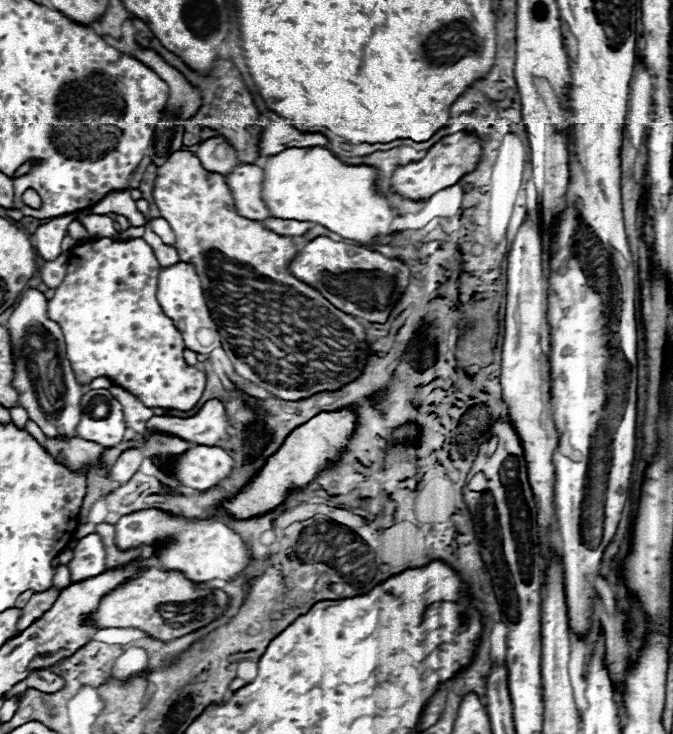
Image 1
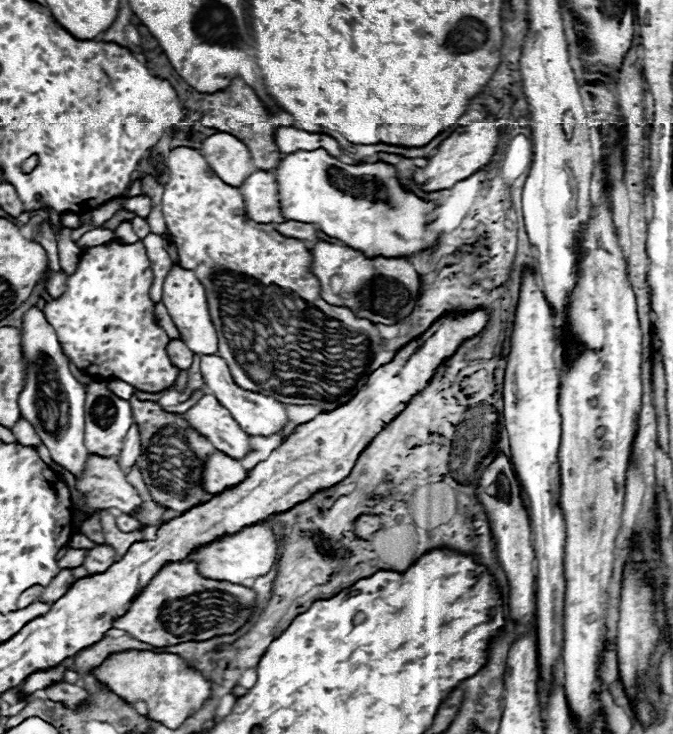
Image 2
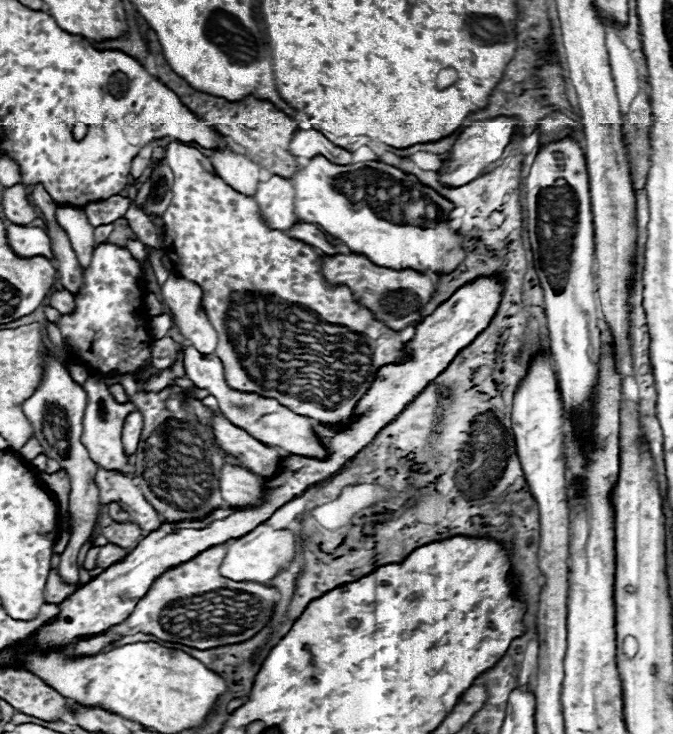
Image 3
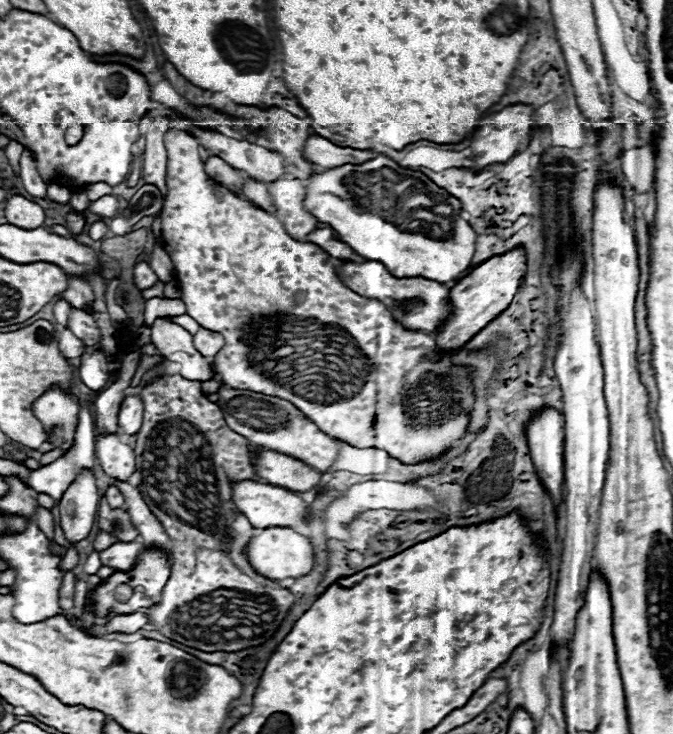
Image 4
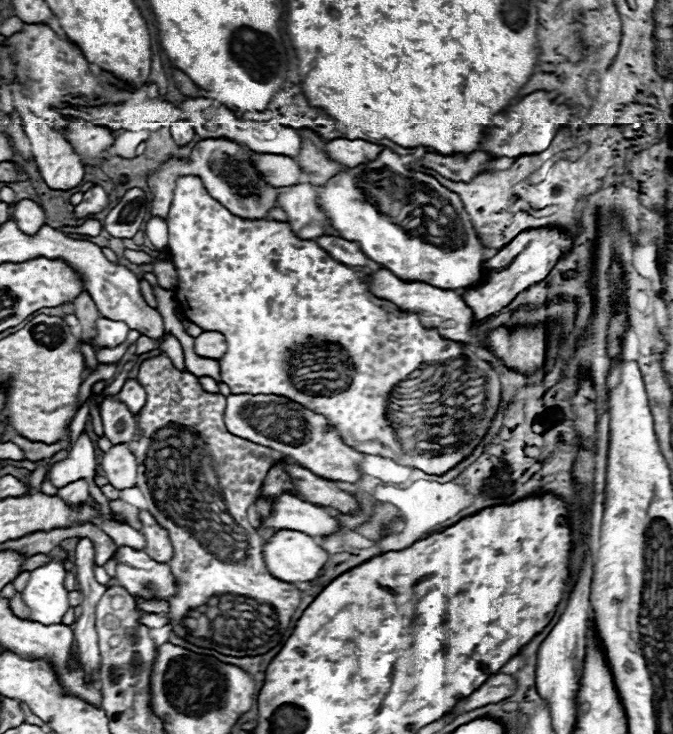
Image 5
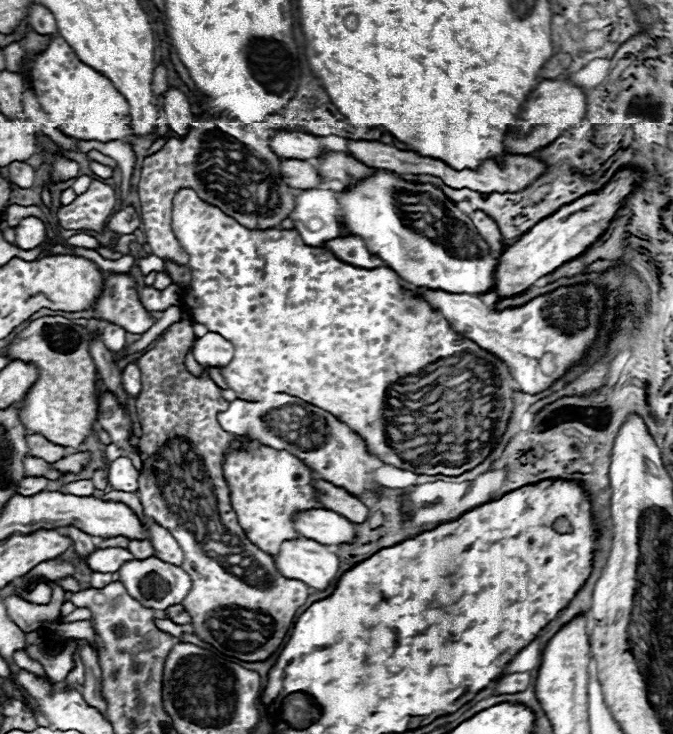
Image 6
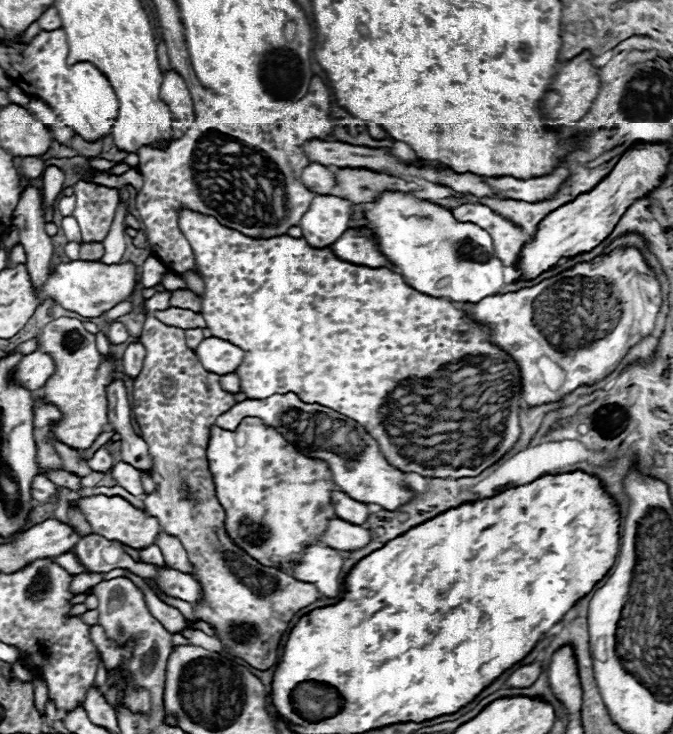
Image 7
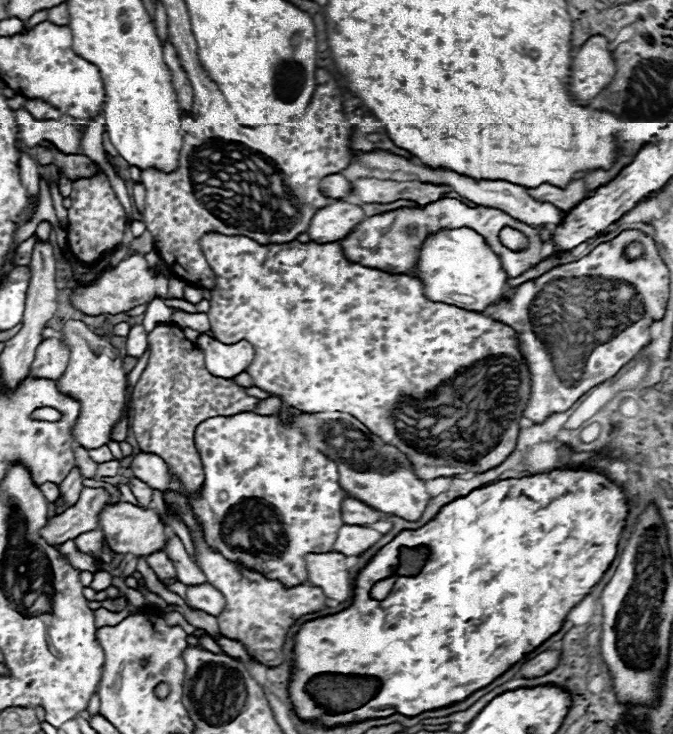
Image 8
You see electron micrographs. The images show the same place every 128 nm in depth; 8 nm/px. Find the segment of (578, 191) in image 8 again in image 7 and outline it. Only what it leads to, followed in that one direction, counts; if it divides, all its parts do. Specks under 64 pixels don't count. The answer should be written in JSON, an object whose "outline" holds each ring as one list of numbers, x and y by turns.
{"outline":[[558,168,548,176,542,178,530,178,530,180,516,180,516,178,488,178,494,190,504,192,508,198,514,200,526,200,526,202,542,202,548,198,554,198,566,178,570,176,568,168]]}

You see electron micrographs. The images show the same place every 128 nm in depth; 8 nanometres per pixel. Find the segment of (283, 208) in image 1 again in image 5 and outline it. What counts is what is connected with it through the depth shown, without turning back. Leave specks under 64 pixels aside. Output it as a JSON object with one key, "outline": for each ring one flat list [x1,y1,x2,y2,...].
{"outline":[[384,148,376,160,336,174,322,188,322,208,342,238,360,244,362,252,408,282,426,282,442,290,478,286,486,260,478,234,458,198,436,178,406,170,402,156]]}

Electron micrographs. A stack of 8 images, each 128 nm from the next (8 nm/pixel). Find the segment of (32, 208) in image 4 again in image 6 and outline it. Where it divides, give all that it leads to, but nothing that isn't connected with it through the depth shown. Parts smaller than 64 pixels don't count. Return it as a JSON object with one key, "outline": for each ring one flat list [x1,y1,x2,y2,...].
{"outline":[[22,220,16,226,16,246,22,250,34,250,46,242,42,220]]}

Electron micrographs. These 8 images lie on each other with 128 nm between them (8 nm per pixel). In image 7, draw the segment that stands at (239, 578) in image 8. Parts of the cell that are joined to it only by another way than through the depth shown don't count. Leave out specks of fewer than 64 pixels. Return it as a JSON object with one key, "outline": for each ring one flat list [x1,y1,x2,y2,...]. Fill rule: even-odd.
{"outline":[[158,292,156,296,148,298,146,304,144,304,146,322,144,322,140,342,146,346,146,358,144,358,144,366,142,366,140,374,134,380,132,404,130,404,132,412,134,412,134,418,136,418,136,424,138,424,138,430,140,430,140,436,148,444,148,450,154,458,152,478,156,482,156,488,154,488,152,494,146,494,144,506,146,506,146,512,150,516,158,518,158,524,160,524,162,532,174,534,182,542,182,546,188,552,190,562,194,564,194,570,198,572,198,580,204,586,206,598,204,598,202,604,196,606,196,610,194,610,196,618,212,624,214,630,216,630,218,640,226,648,230,648,238,658,248,662,250,666,258,668,258,670,266,670,266,668,278,664,278,658,276,658,278,642,284,636,284,632,288,630,288,624,290,624,292,616,298,610,306,608,308,604,316,602,320,598,320,592,316,590,316,586,294,580,292,576,288,576,286,572,282,572,278,568,260,566,254,558,250,558,246,552,242,552,226,536,226,532,222,528,224,510,216,500,212,474,208,470,206,446,208,446,210,426,216,422,216,418,220,414,230,410,236,404,236,400,234,400,232,392,222,390,218,374,210,374,208,370,202,368,196,352,186,346,184,330,176,328,176,326,166,326,154,316,156,310,170,308,168,298,170,298,170,292],[244,624,252,626,254,634,248,640,236,640,232,636,232,626,244,626]]}

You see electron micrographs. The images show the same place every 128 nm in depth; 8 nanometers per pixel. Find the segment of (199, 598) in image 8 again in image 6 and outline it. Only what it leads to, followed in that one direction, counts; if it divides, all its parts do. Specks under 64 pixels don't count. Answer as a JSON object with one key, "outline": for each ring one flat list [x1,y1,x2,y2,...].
{"outline":[[158,558,126,562,118,572,120,572,120,582,126,586,128,594,132,598,138,598,144,606,150,606,154,610,166,610,168,606,180,604,188,596,188,592,192,588,190,576,180,566,162,562]]}

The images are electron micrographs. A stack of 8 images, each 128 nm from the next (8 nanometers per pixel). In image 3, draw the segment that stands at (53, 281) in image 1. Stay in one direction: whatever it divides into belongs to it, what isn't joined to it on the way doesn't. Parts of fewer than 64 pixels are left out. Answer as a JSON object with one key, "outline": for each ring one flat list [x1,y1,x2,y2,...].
{"outline":[[60,290,60,292,54,292,50,296,50,306,56,308,60,314,72,314,76,304,74,304,74,296,68,292,68,290]]}

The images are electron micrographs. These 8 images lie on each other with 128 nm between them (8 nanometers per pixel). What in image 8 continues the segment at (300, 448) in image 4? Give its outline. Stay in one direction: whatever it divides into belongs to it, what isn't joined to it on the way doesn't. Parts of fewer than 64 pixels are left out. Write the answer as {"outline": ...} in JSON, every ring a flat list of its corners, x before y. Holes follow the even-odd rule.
{"outline":[[266,398,264,402,260,402,260,406,254,410,258,414,276,414,276,408,280,408,280,400,278,398],[344,412,300,414,300,418,296,418,296,428,306,434,306,438,312,438,312,444,338,464,340,486,348,492,348,496,372,506,374,510,408,522,418,522,422,518,424,508,432,498,426,492,424,480,414,474,414,466,406,454,384,444,354,416]]}

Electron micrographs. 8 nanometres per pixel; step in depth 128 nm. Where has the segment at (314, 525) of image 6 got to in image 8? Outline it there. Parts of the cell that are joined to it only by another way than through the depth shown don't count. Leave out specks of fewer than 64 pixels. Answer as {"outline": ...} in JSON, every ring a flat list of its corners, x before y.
{"outline":[[344,524,338,530,338,538,334,542,334,552,340,552,344,556,360,556,372,544,376,544,380,538,382,538,382,534,374,528]]}

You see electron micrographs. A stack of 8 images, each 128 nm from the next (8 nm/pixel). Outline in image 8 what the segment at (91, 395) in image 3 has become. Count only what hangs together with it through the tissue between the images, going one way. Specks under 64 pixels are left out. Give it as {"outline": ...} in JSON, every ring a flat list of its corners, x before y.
{"outline":[[132,478,128,484,130,484,132,494,134,494,136,500,138,500,138,506,148,508,150,502,152,502,152,488,146,486,146,484,144,484,142,480,138,480,138,478]]}

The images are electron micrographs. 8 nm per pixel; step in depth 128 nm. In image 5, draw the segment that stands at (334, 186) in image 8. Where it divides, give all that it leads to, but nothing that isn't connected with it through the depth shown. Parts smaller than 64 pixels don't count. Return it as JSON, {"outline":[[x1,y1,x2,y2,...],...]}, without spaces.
{"outline":[[256,154,254,156,258,170,266,174,266,182,272,186,294,186,300,184,302,168,290,158,280,154]]}

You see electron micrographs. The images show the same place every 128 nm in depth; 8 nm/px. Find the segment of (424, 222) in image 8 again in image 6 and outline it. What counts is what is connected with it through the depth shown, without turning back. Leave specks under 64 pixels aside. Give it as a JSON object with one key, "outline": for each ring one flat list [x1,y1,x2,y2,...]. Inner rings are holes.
{"outline":[[474,210,474,212,470,212,468,216,470,216,470,220,474,222,474,226,478,226,478,232,486,238,486,242,488,242,488,246,490,246,492,250,496,250,498,254,502,254,502,252,510,246,510,242,506,242,506,240,502,238,498,224,496,224,488,214,484,214,482,210],[342,236,334,238,334,242,326,242,326,248,342,262,358,266,358,268,378,268,384,262,374,254,368,252,364,240,360,236]]}

